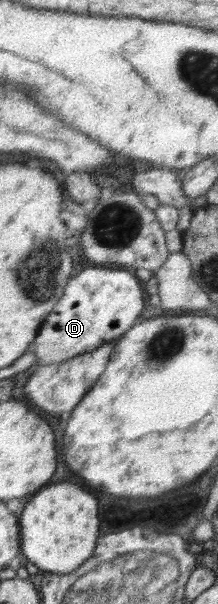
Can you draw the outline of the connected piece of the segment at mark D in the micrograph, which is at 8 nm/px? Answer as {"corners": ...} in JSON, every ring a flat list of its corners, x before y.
{"corners":[[93,265,72,276,62,291,62,297,47,315,34,341,29,345,28,351,33,351,37,357,35,363,38,363,39,366,60,363,124,335,140,320,140,314,144,309,144,293,142,293,138,280,132,270,122,266]]}

